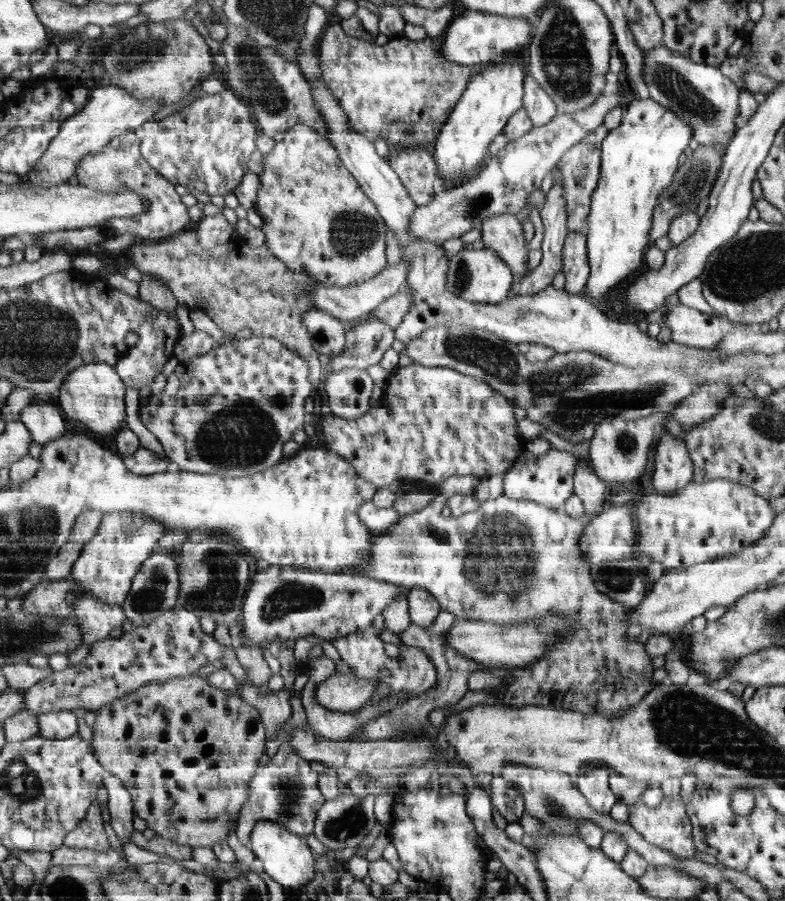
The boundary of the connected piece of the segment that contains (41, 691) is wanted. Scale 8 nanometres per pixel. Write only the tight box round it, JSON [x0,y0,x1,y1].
[29,608,225,716]

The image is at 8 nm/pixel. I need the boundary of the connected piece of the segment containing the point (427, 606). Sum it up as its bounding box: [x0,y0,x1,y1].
[407,588,443,630]

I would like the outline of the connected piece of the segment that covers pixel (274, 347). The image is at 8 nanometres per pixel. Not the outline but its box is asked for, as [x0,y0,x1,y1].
[139,338,315,478]

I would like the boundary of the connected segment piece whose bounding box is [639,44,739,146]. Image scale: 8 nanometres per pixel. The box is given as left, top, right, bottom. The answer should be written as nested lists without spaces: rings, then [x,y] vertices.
[[[655,46],[653,50],[641,50],[643,52],[643,64],[639,70],[639,76],[643,78],[649,98],[657,104],[673,110],[681,120],[685,120],[693,128],[693,138],[699,142],[699,146],[711,146],[715,140],[731,140],[733,132],[733,118],[737,114],[737,84],[721,74],[719,68],[697,64],[693,60],[687,60],[679,56],[677,52]]]

